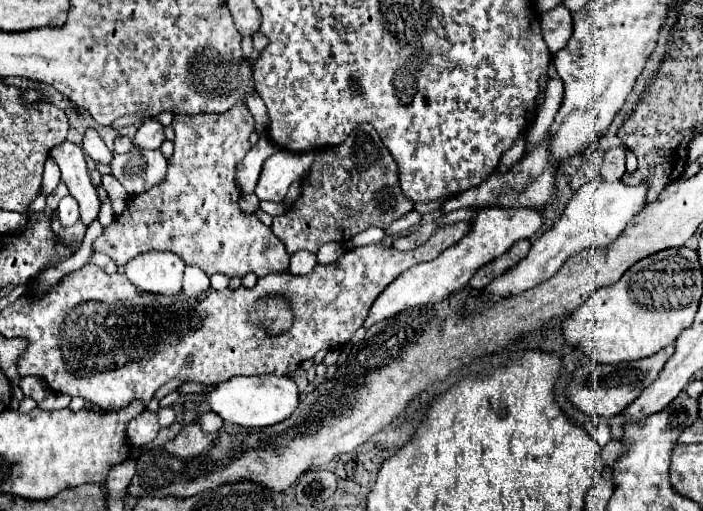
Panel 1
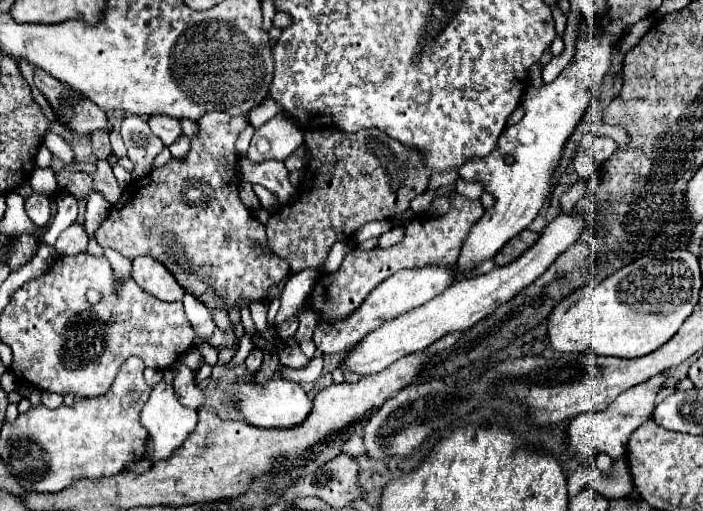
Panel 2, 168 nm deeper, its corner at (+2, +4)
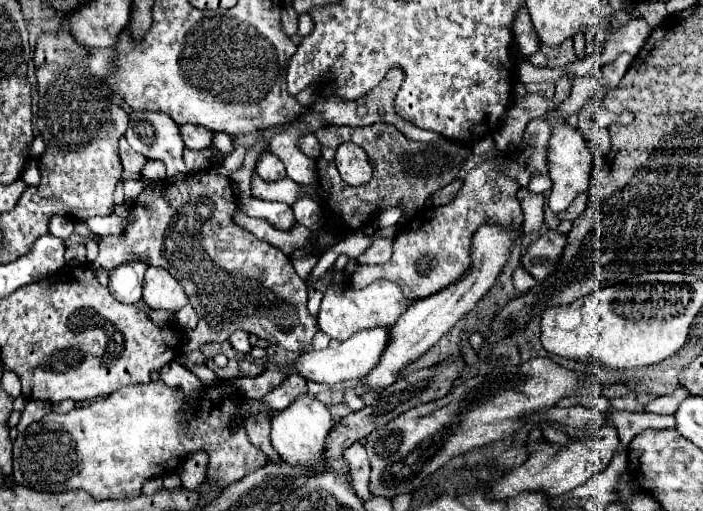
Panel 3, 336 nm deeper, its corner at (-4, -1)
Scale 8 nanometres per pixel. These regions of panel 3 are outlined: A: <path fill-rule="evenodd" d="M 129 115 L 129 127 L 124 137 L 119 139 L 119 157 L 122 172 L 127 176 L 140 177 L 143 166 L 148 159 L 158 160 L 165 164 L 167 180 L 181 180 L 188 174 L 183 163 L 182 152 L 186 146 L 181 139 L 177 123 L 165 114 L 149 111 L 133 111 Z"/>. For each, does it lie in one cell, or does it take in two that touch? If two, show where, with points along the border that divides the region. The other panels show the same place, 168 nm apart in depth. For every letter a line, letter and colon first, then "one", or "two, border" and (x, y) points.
A: two, border (124, 136), (126, 141), (137, 152), (148, 158)

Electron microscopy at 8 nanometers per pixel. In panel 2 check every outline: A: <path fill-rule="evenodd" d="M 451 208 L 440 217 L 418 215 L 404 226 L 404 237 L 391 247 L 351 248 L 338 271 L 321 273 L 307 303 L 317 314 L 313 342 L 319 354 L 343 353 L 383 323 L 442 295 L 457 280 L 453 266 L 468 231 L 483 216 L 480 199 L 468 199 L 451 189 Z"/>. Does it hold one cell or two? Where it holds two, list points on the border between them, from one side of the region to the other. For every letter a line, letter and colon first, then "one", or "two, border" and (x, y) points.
A: two, border (452, 266), (427, 265), (397, 270), (387, 276), (341, 320), (332, 322), (318, 321)

